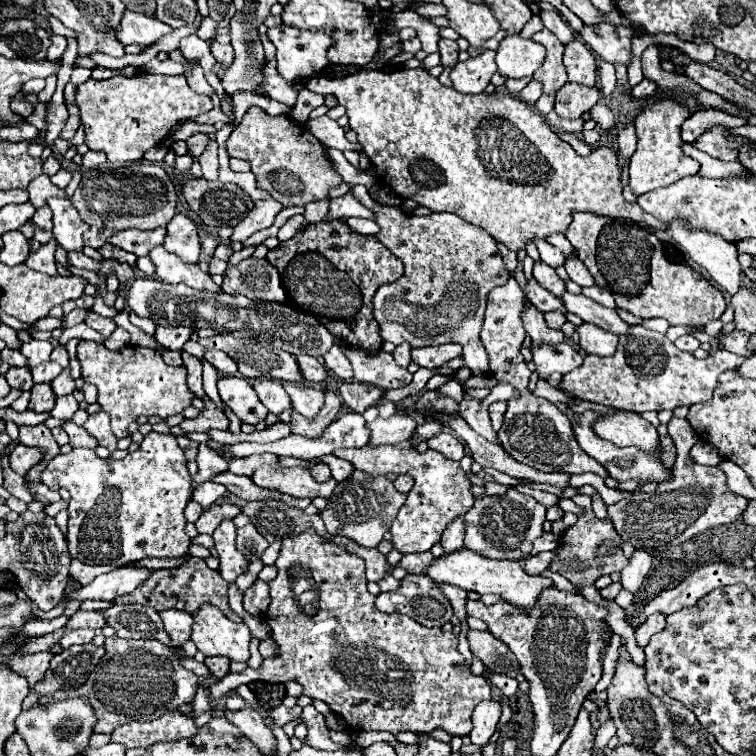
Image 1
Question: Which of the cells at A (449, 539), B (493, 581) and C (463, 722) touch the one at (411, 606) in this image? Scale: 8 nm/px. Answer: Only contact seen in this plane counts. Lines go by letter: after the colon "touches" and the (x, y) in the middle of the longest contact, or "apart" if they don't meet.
A: apart
B: touches (431, 579)
C: touches (403, 614)

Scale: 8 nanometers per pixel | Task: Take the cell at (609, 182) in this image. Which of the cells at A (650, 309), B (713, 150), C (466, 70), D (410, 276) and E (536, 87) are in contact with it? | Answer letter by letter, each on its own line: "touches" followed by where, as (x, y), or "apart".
A: touches (609, 217)
B: apart
C: touches (466, 93)
D: touches (468, 221)
E: touches (525, 101)

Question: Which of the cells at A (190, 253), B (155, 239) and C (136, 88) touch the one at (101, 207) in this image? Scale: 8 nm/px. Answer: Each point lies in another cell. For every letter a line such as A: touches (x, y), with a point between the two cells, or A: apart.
A: touches (171, 219)
B: touches (135, 228)
C: touches (127, 162)

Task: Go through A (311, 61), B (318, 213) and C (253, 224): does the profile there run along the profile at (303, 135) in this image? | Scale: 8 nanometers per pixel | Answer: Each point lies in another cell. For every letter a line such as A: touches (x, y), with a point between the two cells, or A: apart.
A: apart
B: touches (316, 200)
C: touches (277, 201)

